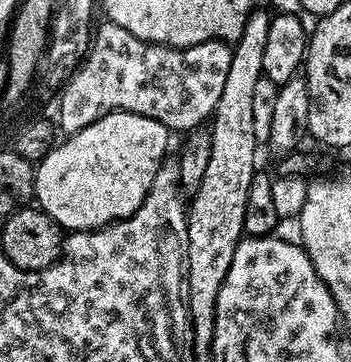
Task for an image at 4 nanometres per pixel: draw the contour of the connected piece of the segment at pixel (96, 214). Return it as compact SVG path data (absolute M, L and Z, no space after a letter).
M134 112L108 113L83 131L70 134L65 142L56 144L38 162L33 185L33 197L38 208L68 232L101 229L129 218L142 205L159 167L166 160L169 137L171 131L166 125L149 116L135 115Z

